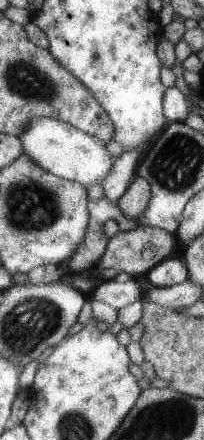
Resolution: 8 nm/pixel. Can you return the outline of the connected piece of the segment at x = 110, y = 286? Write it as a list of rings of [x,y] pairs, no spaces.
[[[136,277],[126,282],[117,279],[104,281],[93,289],[92,298],[120,310],[137,300],[145,298],[145,292],[137,283]]]

